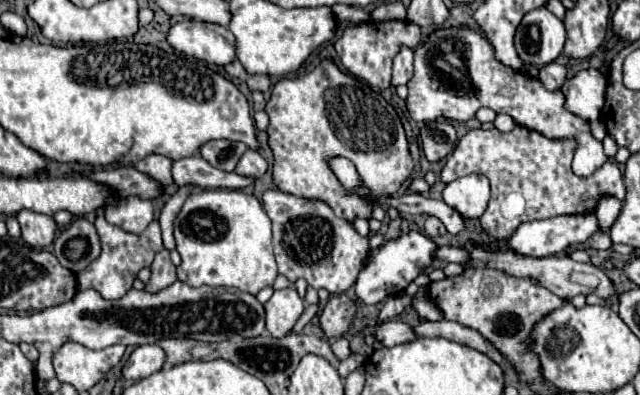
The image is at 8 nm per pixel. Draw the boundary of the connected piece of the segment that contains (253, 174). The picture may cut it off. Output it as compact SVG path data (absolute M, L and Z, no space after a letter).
M247 149L241 157L241 161L237 163L237 169L235 169L239 175L243 177L251 177L251 179L259 179L265 175L267 171L267 161L265 157L255 151L255 149Z

